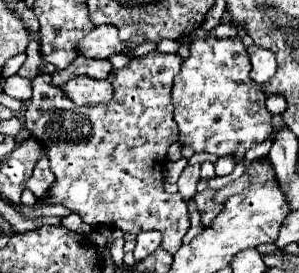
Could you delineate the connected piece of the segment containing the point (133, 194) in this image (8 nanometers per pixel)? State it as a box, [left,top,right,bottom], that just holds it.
[25,51,191,255]

